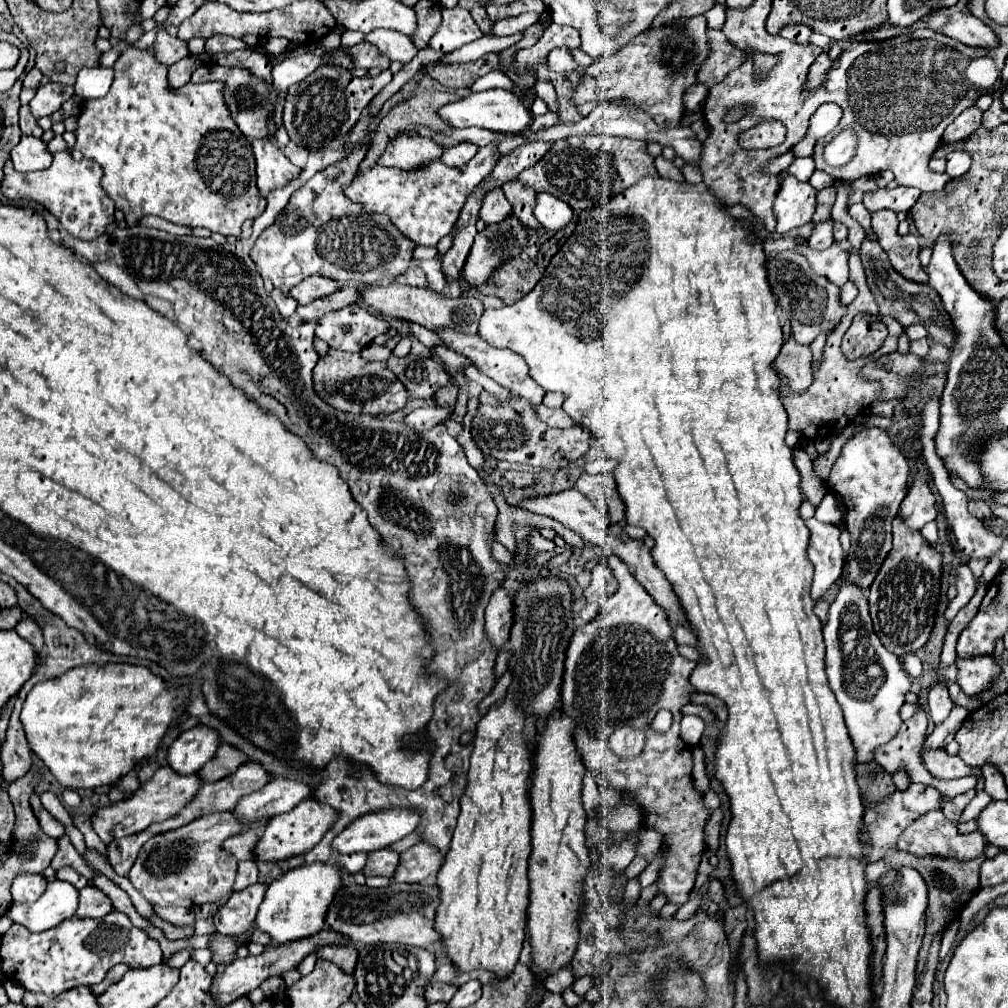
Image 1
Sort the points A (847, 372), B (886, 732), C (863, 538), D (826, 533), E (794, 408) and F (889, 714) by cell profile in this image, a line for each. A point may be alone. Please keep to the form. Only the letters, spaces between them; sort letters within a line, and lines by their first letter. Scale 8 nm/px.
A E
B F
C
D

